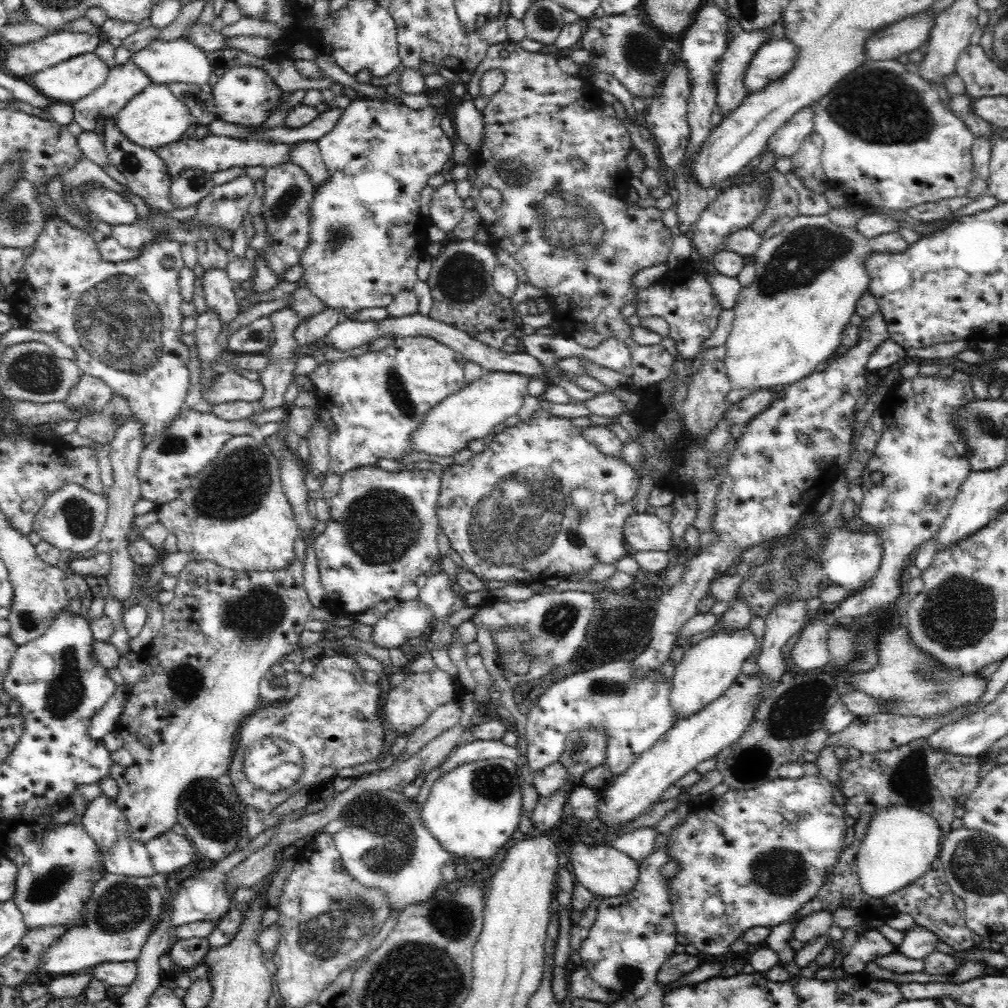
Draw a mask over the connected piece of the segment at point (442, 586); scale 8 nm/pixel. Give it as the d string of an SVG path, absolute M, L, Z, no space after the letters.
M441 570L427 578L426 584L419 588L416 598L432 612L434 620L438 621L442 621L449 614L457 600L450 587L448 576Z

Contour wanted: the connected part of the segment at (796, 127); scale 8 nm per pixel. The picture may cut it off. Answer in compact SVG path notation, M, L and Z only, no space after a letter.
M814 102L801 108L769 139L767 150L771 150L777 158L791 156L800 148L802 140L814 131Z

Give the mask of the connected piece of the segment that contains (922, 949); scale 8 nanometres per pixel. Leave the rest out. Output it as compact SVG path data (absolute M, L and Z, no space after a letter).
M914 924L904 930L902 943L898 945L898 951L911 960L923 960L928 955L937 951L940 937L923 926Z

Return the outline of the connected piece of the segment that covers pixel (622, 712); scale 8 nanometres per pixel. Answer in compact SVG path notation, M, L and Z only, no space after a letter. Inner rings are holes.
M618 660L588 672L572 674L552 684L528 711L526 754L520 754L517 746L508 746L503 741L466 739L442 764L442 772L464 762L504 758L512 761L518 772L526 766L535 775L559 761L568 734L575 730L596 729L606 739L606 754L600 767L608 769L615 778L626 772L678 720L670 702L671 686L671 678L663 678L659 668L639 672L633 668L632 660ZM522 755L526 756L526 763L520 760Z

